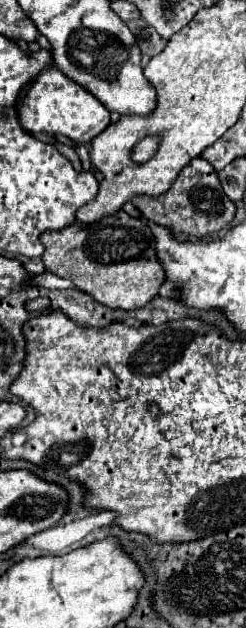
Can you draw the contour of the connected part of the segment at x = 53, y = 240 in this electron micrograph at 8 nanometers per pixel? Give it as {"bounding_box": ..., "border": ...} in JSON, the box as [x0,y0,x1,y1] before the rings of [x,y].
{"bounding_box":[40,210,166,308],"border":[[[124,210],[80,228],[78,224],[70,224],[58,232],[44,232],[40,242],[46,248],[42,262],[48,272],[72,280],[76,288],[108,308],[144,308],[158,296],[160,286],[166,280],[166,272],[156,256],[150,226],[140,218],[128,216]]]}

